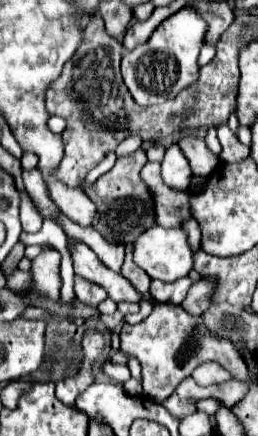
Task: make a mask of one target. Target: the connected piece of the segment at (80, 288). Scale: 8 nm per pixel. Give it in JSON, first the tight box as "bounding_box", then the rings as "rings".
{"bounding_box":[75,275,107,307],"rings":[[[75,275],[75,295],[81,303],[89,305],[89,307],[97,307],[103,299],[107,299],[107,291],[101,289],[99,285],[93,285],[89,281],[85,281],[83,277]]]}

